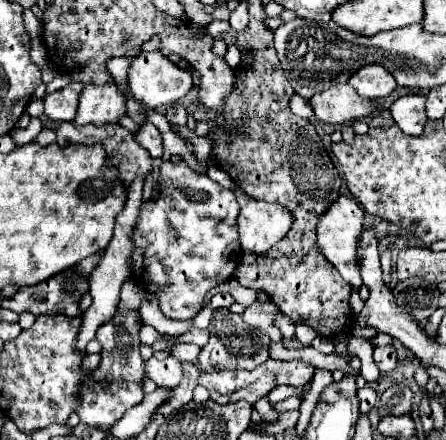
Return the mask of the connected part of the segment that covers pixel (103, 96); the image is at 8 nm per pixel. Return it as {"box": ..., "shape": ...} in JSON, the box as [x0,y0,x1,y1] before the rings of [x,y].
{"box":[72,84,126,124],"shape":[[[94,84],[84,86],[80,96],[78,114],[72,120],[74,124],[116,124],[126,114],[126,98],[118,88],[96,88]]]}

